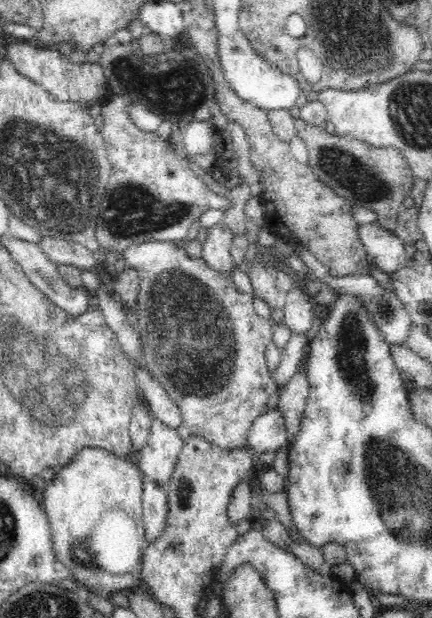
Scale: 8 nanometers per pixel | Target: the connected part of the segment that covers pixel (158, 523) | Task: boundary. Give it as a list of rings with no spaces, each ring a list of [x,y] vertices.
[[[144,478],[142,496],[142,514],[144,534],[147,540],[152,540],[162,533],[165,526],[164,515],[167,514],[168,494],[159,483]]]

